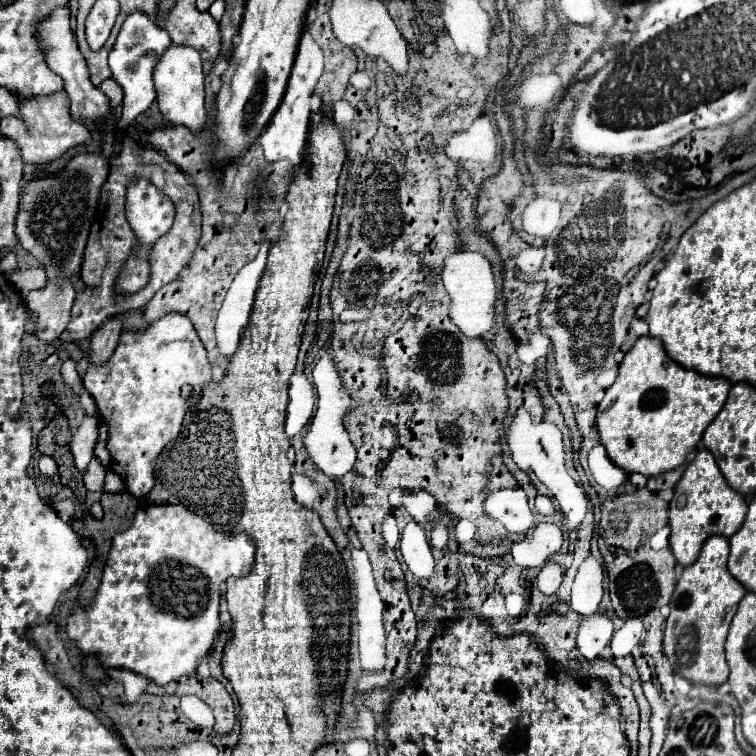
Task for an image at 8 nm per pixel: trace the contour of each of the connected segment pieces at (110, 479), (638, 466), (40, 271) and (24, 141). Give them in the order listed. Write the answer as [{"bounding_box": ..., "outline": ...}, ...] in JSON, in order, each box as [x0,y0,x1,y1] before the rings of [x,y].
[{"bounding_box":[105,471,121,493],"outline":[[[107,471],[107,477],[105,477],[105,491],[111,491],[111,493],[119,493],[121,491],[121,477],[115,475],[113,471]]]},{"bounding_box":[595,337,731,477],"outline":[[[639,337],[635,345],[625,353],[615,383],[605,391],[605,397],[599,403],[595,423],[599,431],[599,441],[605,447],[609,459],[627,473],[643,473],[647,477],[657,477],[665,471],[679,467],[685,457],[697,449],[703,431],[723,409],[729,389],[731,383],[725,377],[707,377],[699,375],[693,369],[681,367],[667,355],[659,337]]]},{"bounding_box":[11,267,47,295],"outline":[[[37,267],[37,269],[31,269],[31,271],[13,273],[11,281],[25,295],[31,289],[43,289],[47,285],[47,273],[45,273],[45,267]]]},{"bounding_box":[1,91,91,165],"outline":[[[65,91],[51,93],[49,97],[23,99],[19,101],[19,111],[21,111],[21,117],[5,117],[1,121],[1,133],[19,143],[25,163],[31,163],[31,165],[53,163],[59,157],[63,157],[69,149],[89,143],[89,141],[83,141],[81,137],[91,139],[89,129],[83,123],[77,123],[71,119],[69,99]]]}]

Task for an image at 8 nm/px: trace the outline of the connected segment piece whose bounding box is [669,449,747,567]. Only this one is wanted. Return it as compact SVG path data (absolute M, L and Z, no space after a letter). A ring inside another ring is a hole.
M699 449L693 463L687 465L683 477L675 485L675 497L669 503L669 527L671 527L669 547L677 563L683 567L691 565L697 559L703 541L711 535L731 537L741 527L745 513L747 513L745 495L729 487L711 451Z

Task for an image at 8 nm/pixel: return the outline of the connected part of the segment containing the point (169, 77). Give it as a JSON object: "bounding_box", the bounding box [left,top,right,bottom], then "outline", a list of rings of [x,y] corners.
{"bounding_box":[153,45,207,135],"outline":[[[171,45],[167,53],[155,67],[153,73],[155,89],[157,89],[157,103],[163,119],[173,125],[187,127],[193,135],[201,135],[207,121],[205,109],[205,91],[203,91],[203,71],[201,71],[201,57],[191,47]]]}

